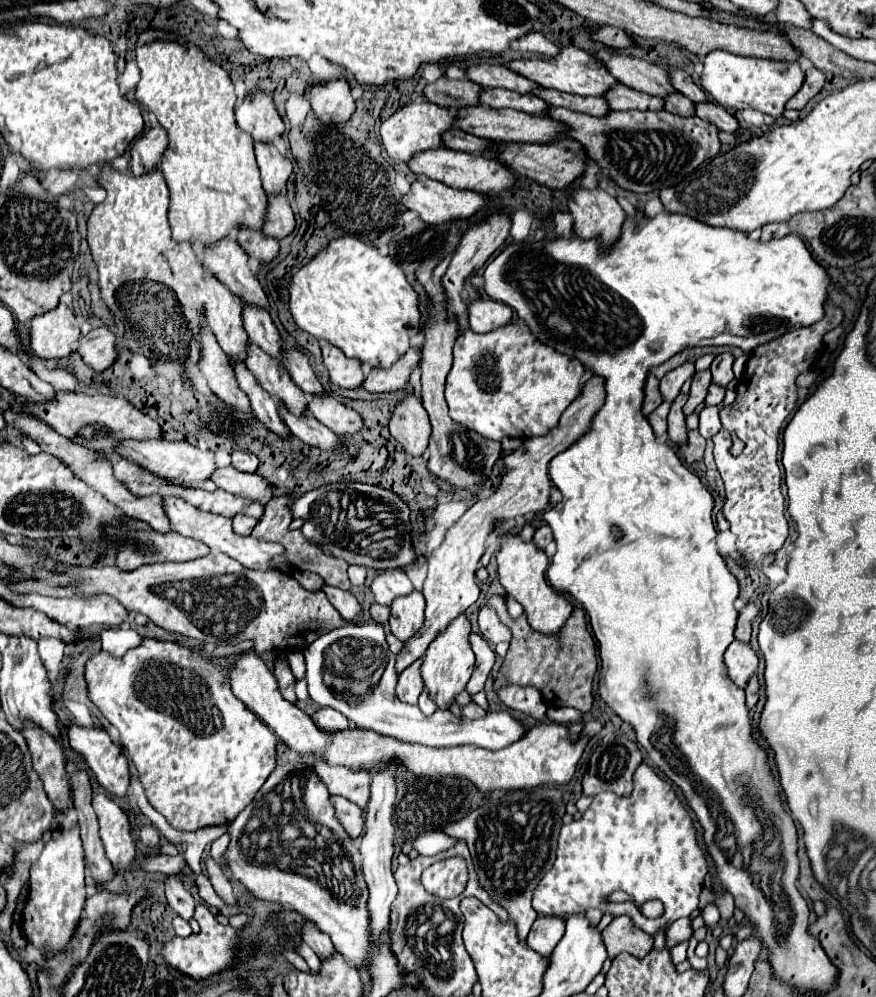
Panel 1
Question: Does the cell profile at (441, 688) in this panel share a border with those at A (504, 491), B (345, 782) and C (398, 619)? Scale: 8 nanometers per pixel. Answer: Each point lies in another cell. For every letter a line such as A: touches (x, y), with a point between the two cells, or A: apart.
A: touches (441, 632)
B: apart
C: apart

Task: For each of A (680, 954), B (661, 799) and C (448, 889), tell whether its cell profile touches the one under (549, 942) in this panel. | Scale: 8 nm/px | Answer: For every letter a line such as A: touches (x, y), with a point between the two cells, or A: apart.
A: apart
B: touches (552, 915)
C: apart

